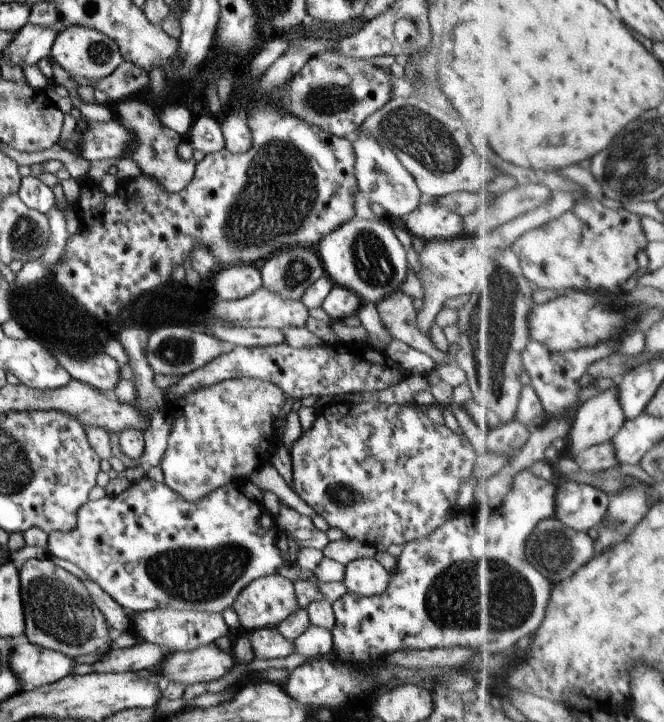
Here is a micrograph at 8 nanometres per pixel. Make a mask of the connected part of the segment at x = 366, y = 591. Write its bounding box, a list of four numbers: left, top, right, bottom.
[344,557,392,597]

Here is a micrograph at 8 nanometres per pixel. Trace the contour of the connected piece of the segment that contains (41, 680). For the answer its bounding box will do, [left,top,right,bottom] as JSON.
[9,642,76,691]

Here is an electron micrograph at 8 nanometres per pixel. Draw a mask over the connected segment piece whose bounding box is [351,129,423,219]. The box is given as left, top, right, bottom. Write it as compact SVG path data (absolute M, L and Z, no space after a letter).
M359 129L355 135L356 139L351 144L355 155L354 175L357 190L366 196L370 203L378 203L384 207L387 217L406 218L423 199L416 182L390 148L381 146L366 131Z

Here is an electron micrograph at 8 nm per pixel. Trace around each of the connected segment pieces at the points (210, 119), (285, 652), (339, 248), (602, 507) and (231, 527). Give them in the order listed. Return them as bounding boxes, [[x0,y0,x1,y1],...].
[[189,112,225,155],[248,627,296,659],[316,215,408,304],[557,482,611,531],[47,476,286,614]]

